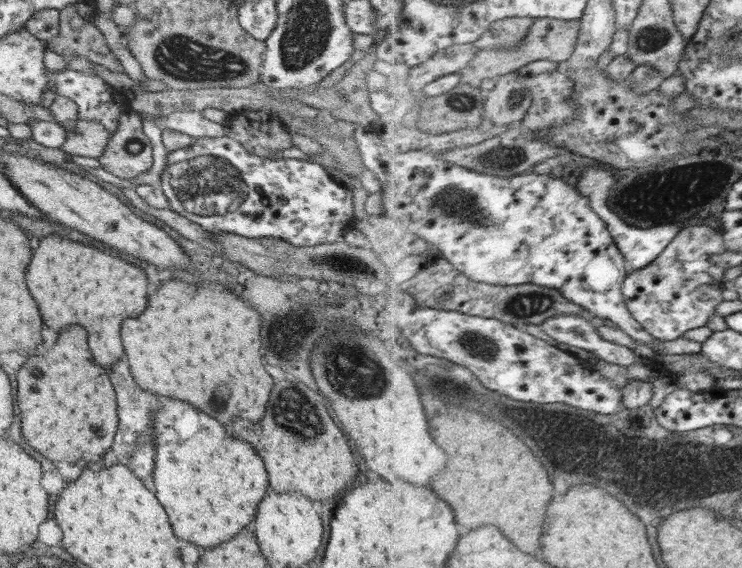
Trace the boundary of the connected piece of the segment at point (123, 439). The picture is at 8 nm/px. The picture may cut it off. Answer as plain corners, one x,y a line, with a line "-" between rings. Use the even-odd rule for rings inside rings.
119,360
113,364
109,370
105,370
113,390
117,394
117,416
119,416
119,426
113,438
111,448
103,454
103,466
113,466
113,464
123,464
133,470
133,474
141,482
151,482
151,470
153,470
153,432
149,428
151,422
151,410
155,408
155,398
145,394
143,390
137,388
137,384
129,376
129,366
125,360

